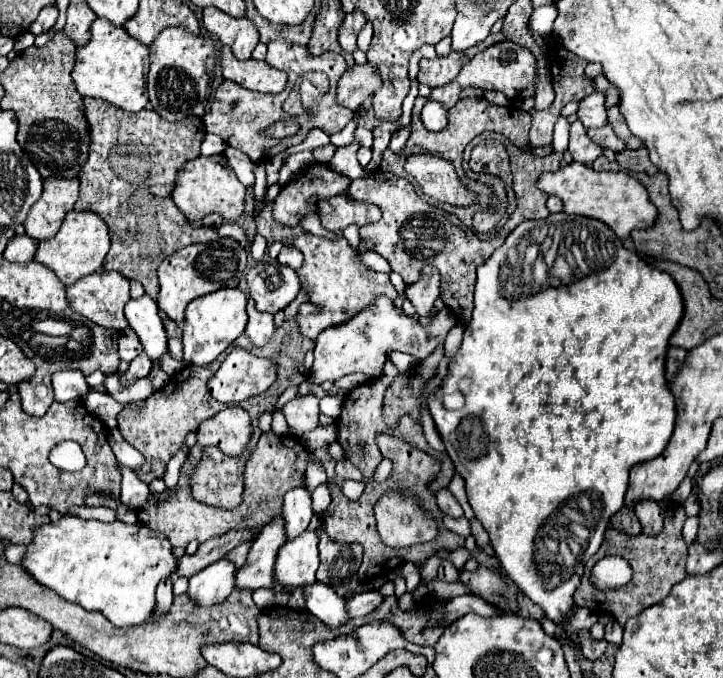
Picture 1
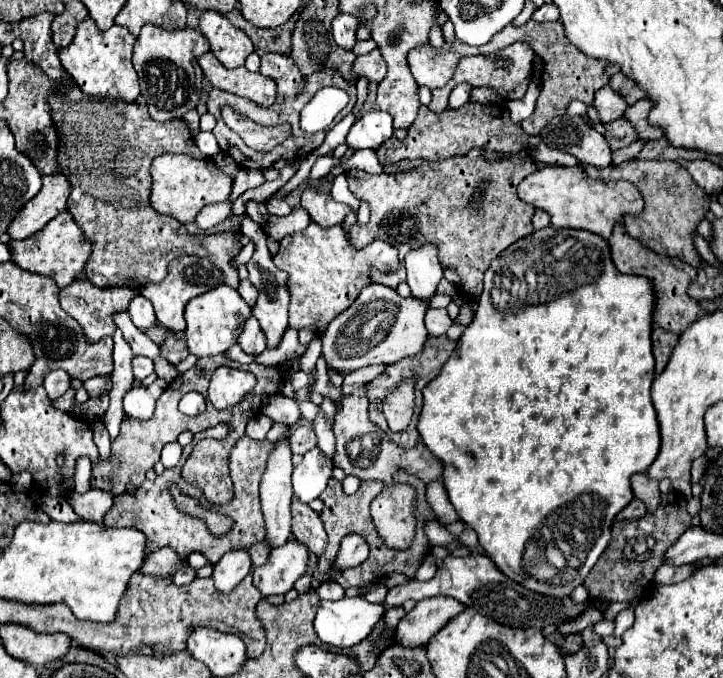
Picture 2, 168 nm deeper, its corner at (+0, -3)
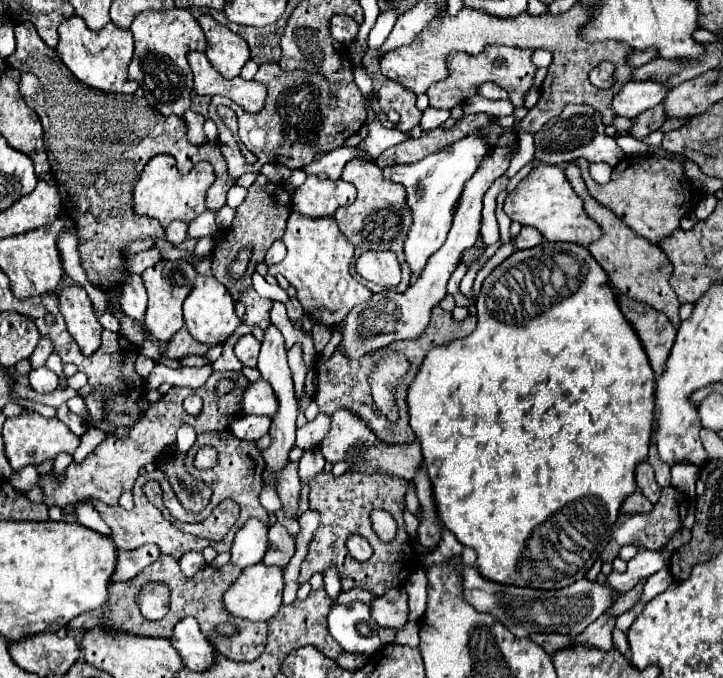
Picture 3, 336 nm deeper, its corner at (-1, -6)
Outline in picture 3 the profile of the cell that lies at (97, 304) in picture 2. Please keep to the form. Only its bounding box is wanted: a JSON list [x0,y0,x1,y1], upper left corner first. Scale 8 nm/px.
[58,286,102,356]

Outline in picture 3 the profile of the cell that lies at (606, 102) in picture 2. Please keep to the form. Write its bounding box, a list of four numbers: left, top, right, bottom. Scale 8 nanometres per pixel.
[612,80,668,118]

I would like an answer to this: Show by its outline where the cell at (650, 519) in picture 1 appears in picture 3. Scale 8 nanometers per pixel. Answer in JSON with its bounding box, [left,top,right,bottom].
[636,460,662,504]

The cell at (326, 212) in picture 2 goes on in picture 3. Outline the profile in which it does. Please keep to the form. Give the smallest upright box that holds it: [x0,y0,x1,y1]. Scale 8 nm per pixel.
[292,174,356,218]

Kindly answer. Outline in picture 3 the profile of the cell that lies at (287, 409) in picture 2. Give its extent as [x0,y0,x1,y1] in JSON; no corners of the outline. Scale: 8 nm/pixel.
[242,380,276,416]

